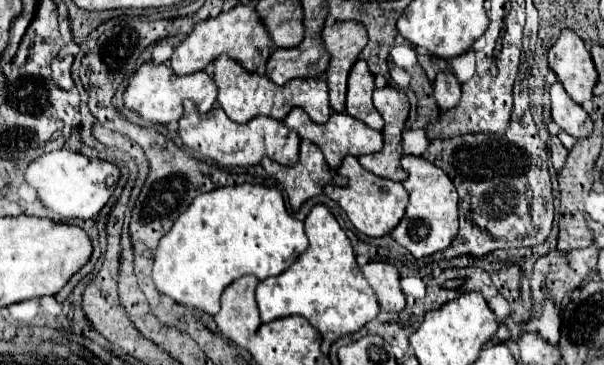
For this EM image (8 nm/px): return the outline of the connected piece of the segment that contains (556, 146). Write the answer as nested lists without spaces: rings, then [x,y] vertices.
[[[552,134],[552,136],[550,136],[550,160],[552,160],[552,166],[554,166],[556,170],[562,168],[566,154],[568,154],[568,150],[566,150],[566,148],[562,146],[562,142]]]

